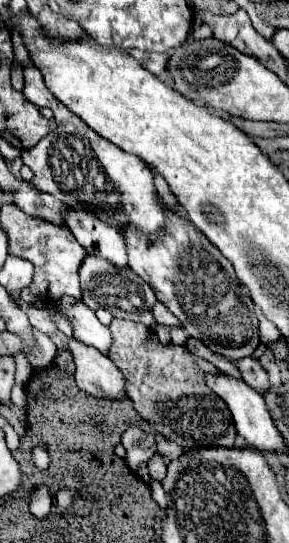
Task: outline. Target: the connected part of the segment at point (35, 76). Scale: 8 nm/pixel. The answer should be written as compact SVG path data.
M31 61L23 67L23 77L23 95L39 107L49 107L55 113L57 123L57 129L49 133L49 137L21 153L23 163L33 171L29 185L41 193L51 193L55 199L69 207L97 215L101 221L115 225L115 229L121 233L129 223L133 223L147 237L155 237L165 223L165 213L157 203L159 195L147 165L137 155L125 153L117 145L97 135L57 97L53 97L43 83L43 75Z

